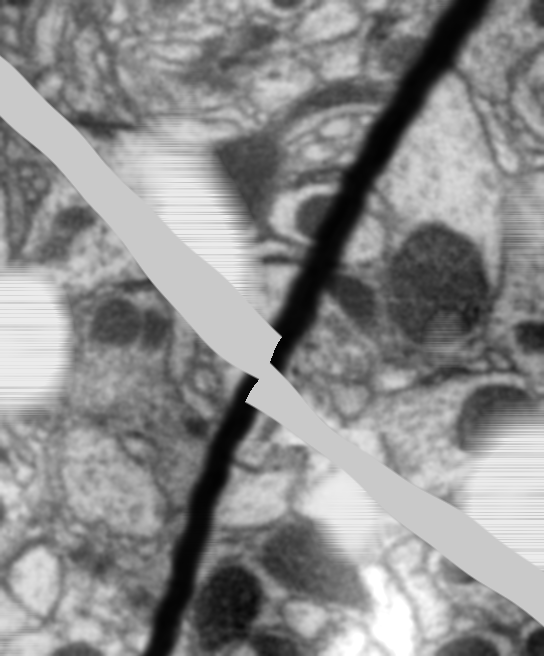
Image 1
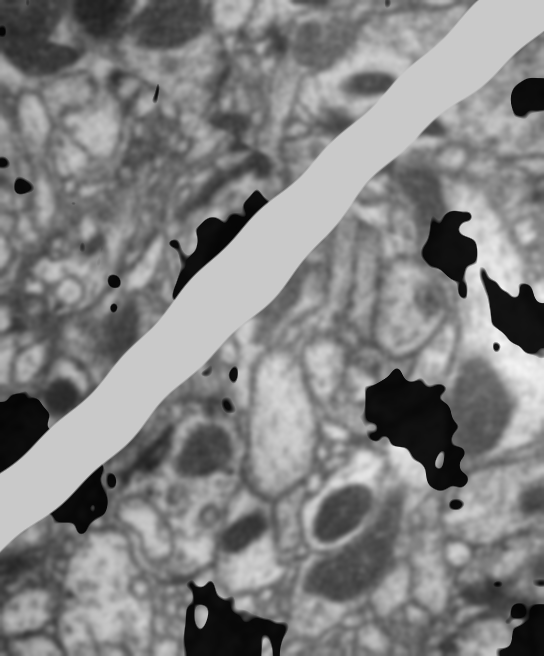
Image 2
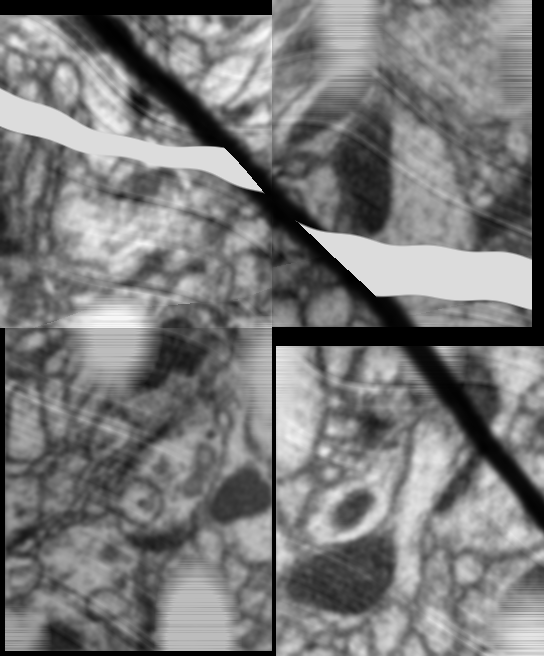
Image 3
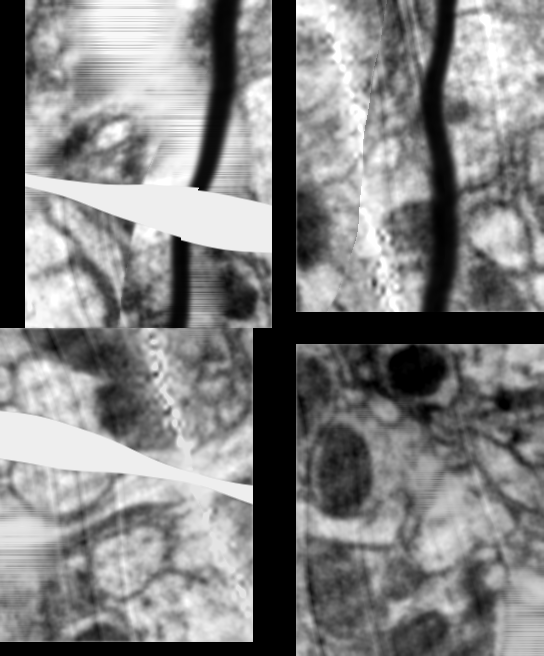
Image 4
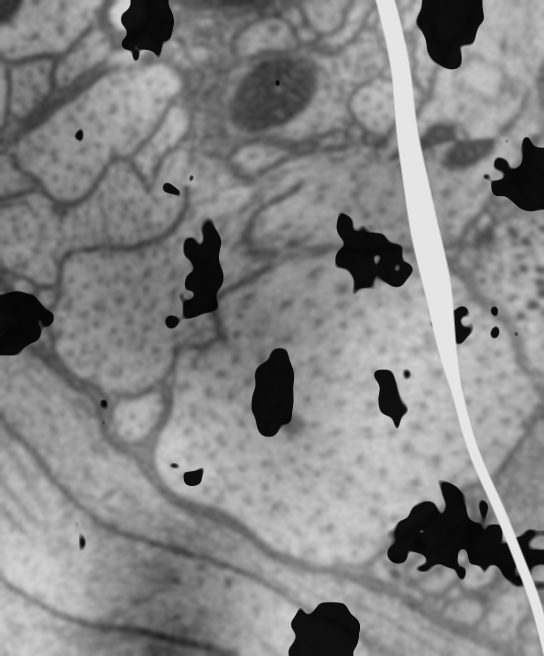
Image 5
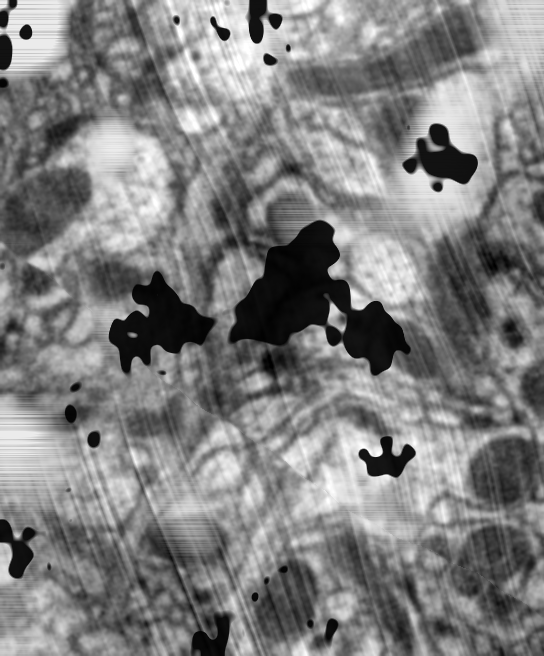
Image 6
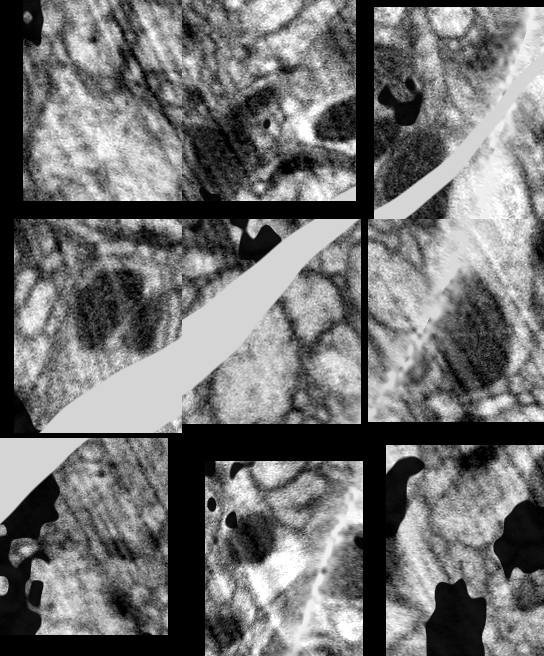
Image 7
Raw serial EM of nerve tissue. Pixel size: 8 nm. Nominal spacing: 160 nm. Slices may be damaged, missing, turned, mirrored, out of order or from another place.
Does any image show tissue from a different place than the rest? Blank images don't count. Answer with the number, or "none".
5

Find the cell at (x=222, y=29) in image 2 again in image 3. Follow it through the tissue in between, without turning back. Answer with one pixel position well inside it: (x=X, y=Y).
(x=224, y=79)

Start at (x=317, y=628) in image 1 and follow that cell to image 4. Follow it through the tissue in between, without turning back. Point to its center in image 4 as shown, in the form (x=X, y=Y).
(x=534, y=590)

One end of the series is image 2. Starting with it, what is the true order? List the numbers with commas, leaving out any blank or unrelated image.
2, 3, 7, 1, 6, 4

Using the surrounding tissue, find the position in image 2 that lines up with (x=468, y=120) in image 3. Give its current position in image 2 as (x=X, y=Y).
(x=530, y=149)

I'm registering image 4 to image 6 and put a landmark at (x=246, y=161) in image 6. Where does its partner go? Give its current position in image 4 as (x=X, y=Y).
(x=63, y=173)

